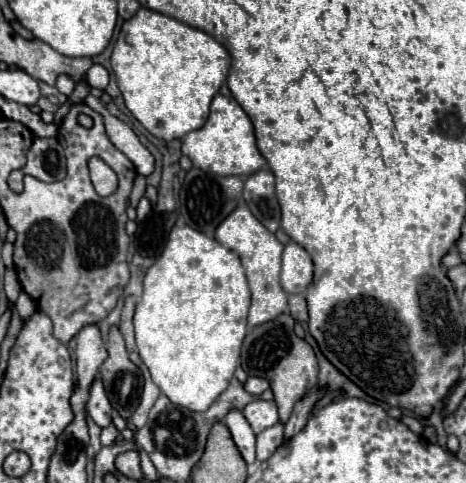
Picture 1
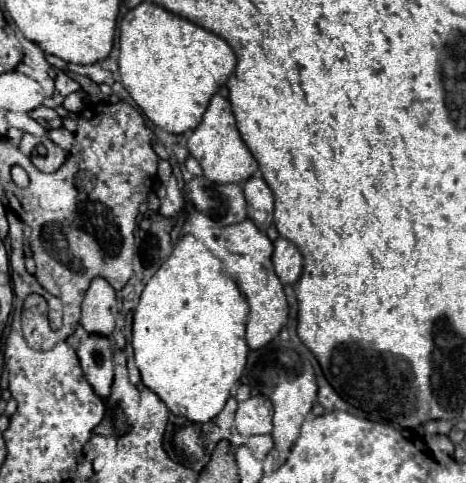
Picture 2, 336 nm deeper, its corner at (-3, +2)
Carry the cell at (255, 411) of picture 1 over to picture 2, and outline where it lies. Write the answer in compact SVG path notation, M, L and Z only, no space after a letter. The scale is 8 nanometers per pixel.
M257 395L239 403L235 411L235 425L243 437L271 433L273 429L273 405L267 397Z

